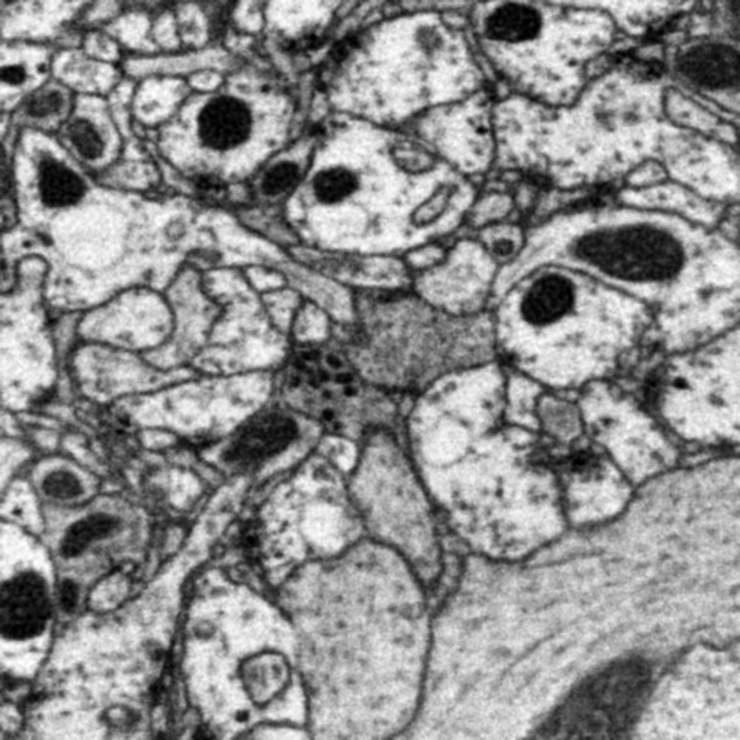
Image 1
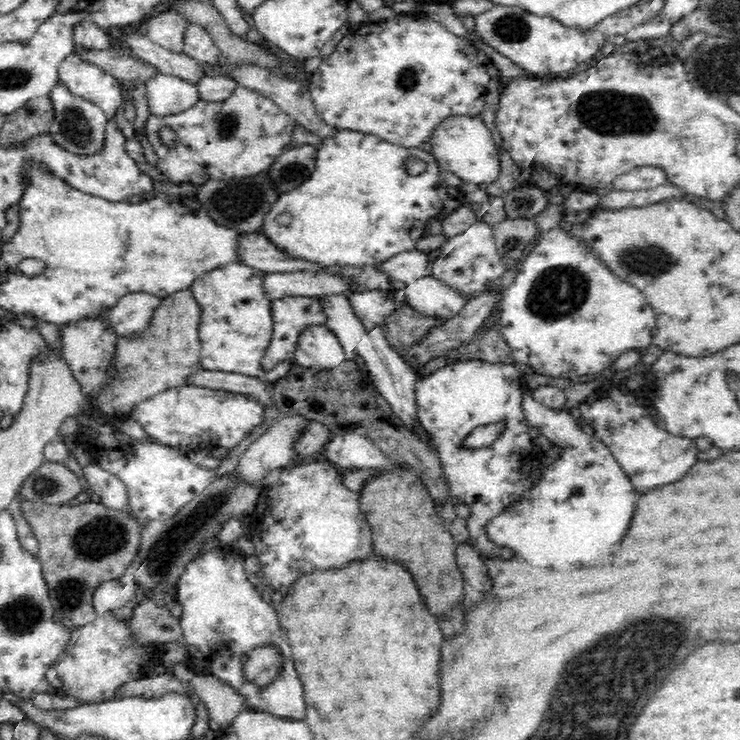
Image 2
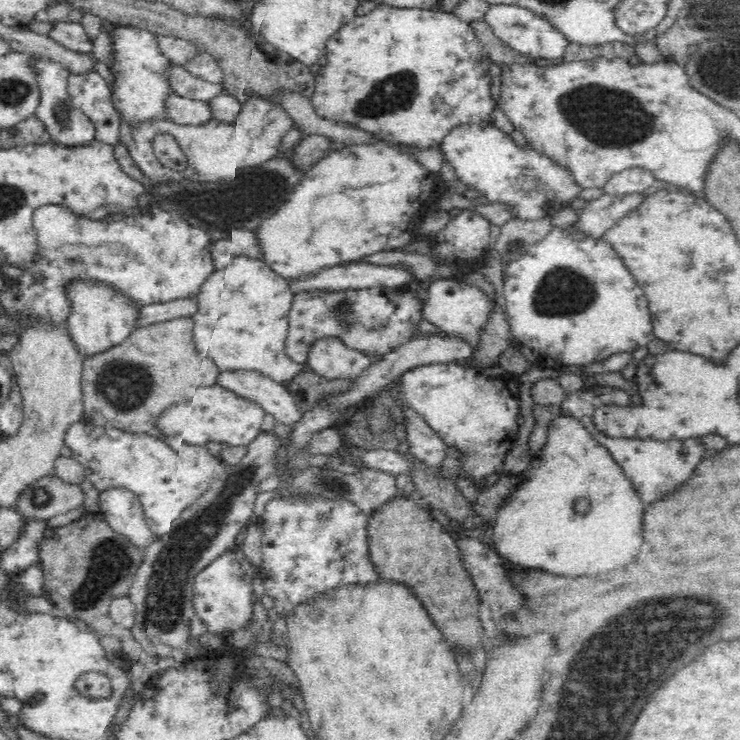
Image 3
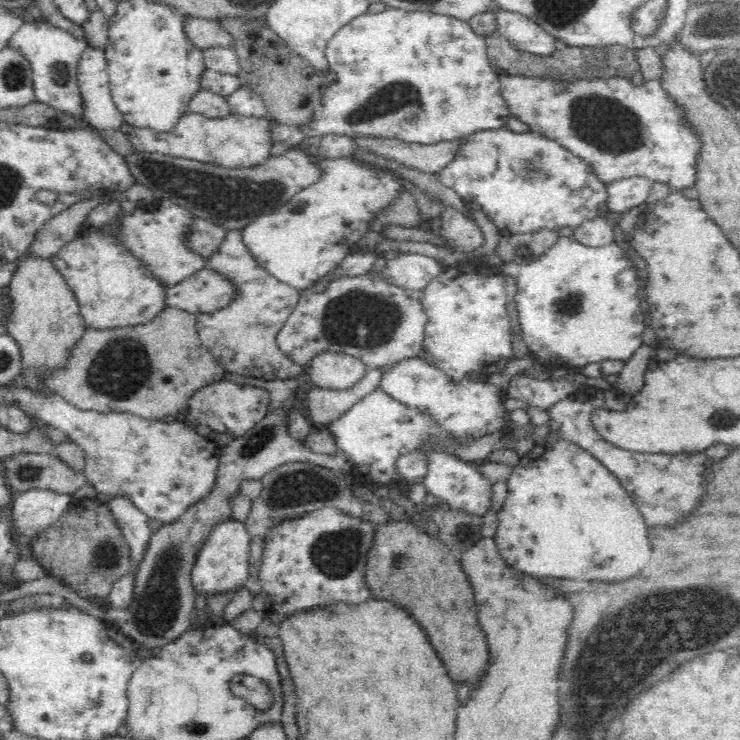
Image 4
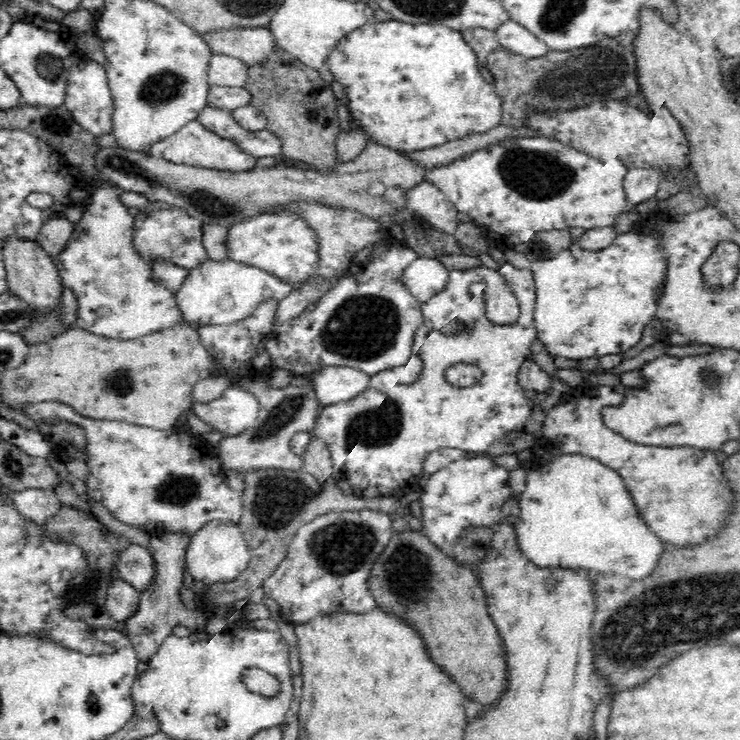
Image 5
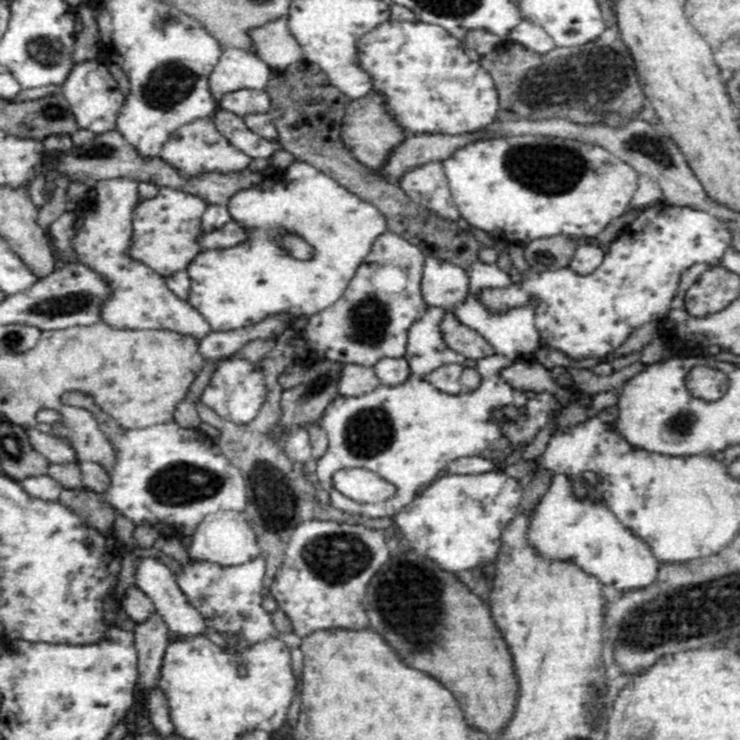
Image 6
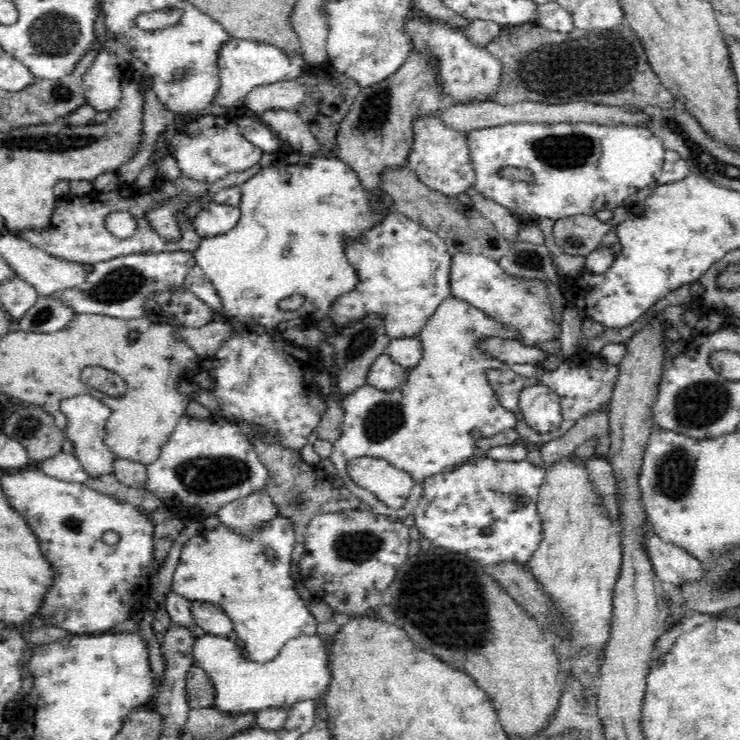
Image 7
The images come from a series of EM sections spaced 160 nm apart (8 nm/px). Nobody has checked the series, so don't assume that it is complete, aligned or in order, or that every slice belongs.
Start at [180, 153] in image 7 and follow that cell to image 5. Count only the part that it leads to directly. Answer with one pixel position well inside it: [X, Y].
[195, 147]

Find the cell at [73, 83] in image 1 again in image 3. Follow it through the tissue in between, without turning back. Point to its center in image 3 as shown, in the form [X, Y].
[89, 91]

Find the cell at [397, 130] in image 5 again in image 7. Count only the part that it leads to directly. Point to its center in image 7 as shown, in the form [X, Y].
[466, 71]

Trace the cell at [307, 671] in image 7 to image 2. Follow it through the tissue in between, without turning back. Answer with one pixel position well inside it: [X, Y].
[133, 723]

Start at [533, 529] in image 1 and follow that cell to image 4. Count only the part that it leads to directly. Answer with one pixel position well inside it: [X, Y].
[471, 409]

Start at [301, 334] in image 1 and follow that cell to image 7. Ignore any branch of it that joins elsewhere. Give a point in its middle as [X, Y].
[386, 376]

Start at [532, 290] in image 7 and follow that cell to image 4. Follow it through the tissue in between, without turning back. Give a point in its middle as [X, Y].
[415, 271]

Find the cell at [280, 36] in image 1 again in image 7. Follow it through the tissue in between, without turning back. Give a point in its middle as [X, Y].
[368, 40]

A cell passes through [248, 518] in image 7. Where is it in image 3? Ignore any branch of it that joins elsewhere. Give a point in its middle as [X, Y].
[223, 592]

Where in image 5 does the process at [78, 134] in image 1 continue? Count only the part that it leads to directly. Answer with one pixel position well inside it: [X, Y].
[39, 55]

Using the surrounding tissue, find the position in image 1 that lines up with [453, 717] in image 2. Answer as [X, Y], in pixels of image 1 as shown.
[449, 721]

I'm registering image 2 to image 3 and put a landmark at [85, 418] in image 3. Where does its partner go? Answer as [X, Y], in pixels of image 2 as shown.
[80, 405]

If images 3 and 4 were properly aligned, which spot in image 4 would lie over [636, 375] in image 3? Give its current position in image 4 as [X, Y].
[633, 381]

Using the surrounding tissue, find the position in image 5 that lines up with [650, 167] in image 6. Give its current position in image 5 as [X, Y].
[655, 161]

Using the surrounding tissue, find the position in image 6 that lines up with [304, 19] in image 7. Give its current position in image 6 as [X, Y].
[291, 34]

